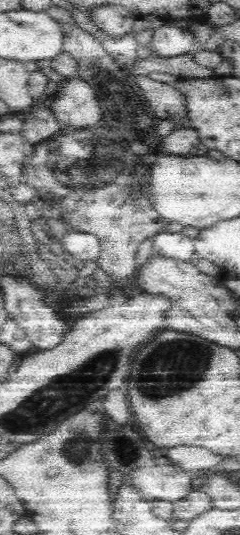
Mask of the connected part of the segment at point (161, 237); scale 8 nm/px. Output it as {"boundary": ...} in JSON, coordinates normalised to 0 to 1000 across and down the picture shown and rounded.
{"boundary":[[[675,434],[633,443],[638,477],[792,490],[813,479],[808,449],[750,436]]]}

